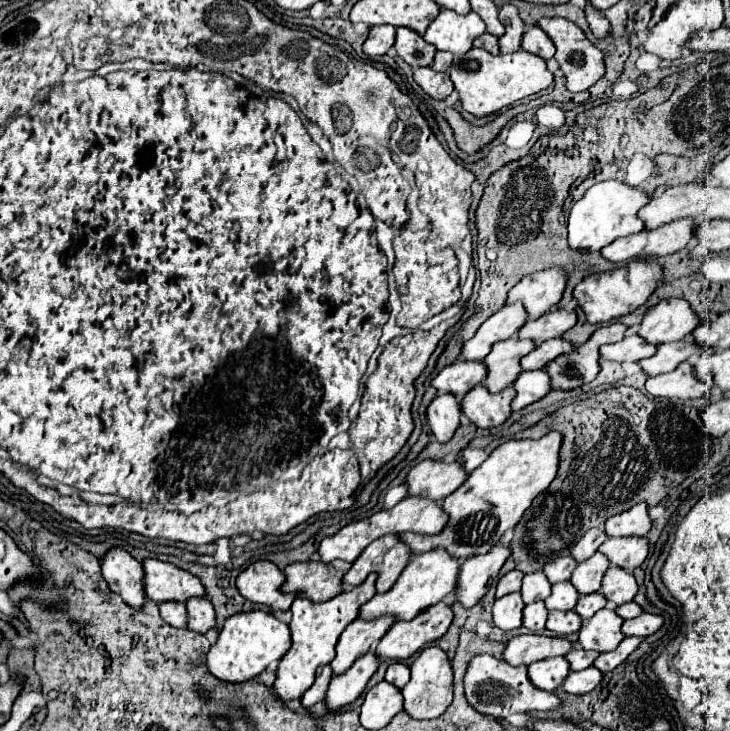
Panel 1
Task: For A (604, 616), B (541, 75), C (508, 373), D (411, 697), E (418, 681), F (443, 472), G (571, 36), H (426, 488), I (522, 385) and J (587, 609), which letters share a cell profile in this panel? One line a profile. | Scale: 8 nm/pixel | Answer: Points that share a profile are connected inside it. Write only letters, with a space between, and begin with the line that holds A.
A
B
C
D E
F H
G
I
J

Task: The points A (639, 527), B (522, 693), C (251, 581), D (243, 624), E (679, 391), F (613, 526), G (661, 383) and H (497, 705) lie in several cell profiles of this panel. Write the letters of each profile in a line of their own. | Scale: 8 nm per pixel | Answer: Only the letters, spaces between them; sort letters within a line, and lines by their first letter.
A F
B H
C
D
E G

